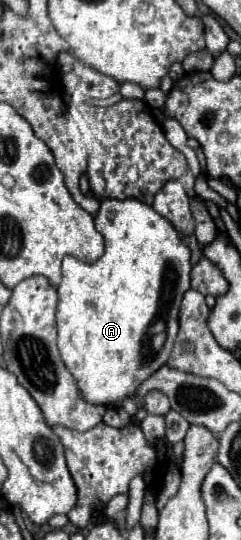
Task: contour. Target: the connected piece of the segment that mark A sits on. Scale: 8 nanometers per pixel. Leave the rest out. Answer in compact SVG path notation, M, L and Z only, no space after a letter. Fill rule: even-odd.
M104 198L100 200L100 210L98 214L94 216L94 224L96 224L96 230L100 234L104 234L104 240L106 240L106 250L104 254L96 260L96 262L82 262L74 256L66 256L62 260L62 282L58 286L58 310L56 310L56 324L58 324L58 348L60 348L60 354L62 354L62 360L64 364L68 366L70 374L76 378L78 382L78 388L82 390L84 394L84 400L86 402L92 402L92 404L110 404L110 402L116 402L116 400L122 400L122 398L132 398L136 388L152 374L156 372L162 364L166 364L168 356L170 356L170 350L172 350L172 342L178 334L178 312L180 312L180 302L182 302L182 296L186 290L190 290L190 250L182 244L182 240L178 238L178 232L174 230L174 226L164 218L160 216L152 206L136 200L136 198L126 198L126 200L112 200L112 198ZM174 272L176 274L176 280L170 282L168 274Z

